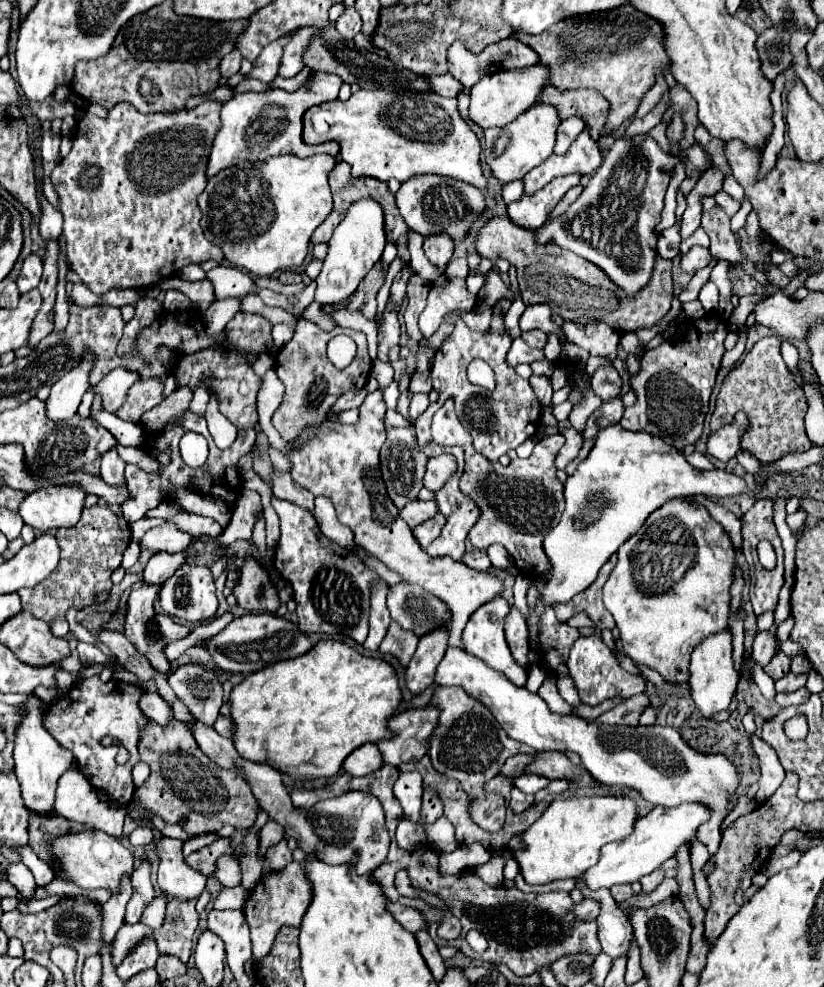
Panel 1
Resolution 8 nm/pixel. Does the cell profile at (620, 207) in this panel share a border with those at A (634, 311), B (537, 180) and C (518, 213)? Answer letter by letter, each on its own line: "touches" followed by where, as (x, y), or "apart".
A: touches (597, 265)
B: touches (599, 167)
C: touches (543, 225)

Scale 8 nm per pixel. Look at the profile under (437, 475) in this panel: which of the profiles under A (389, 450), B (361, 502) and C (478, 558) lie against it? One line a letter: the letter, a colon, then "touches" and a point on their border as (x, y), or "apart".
A: touches (424, 472)
B: apart
C: apart

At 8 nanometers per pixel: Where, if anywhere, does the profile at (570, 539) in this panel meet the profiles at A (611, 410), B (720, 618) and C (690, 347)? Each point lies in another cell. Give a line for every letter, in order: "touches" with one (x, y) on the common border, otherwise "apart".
A: touches (592, 446)
B: touches (645, 520)
C: touches (650, 434)

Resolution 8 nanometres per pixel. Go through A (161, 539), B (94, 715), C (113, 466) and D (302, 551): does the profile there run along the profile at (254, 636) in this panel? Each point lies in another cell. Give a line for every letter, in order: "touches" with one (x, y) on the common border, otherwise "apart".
A: apart
B: apart
C: apart
D: touches (300, 630)

